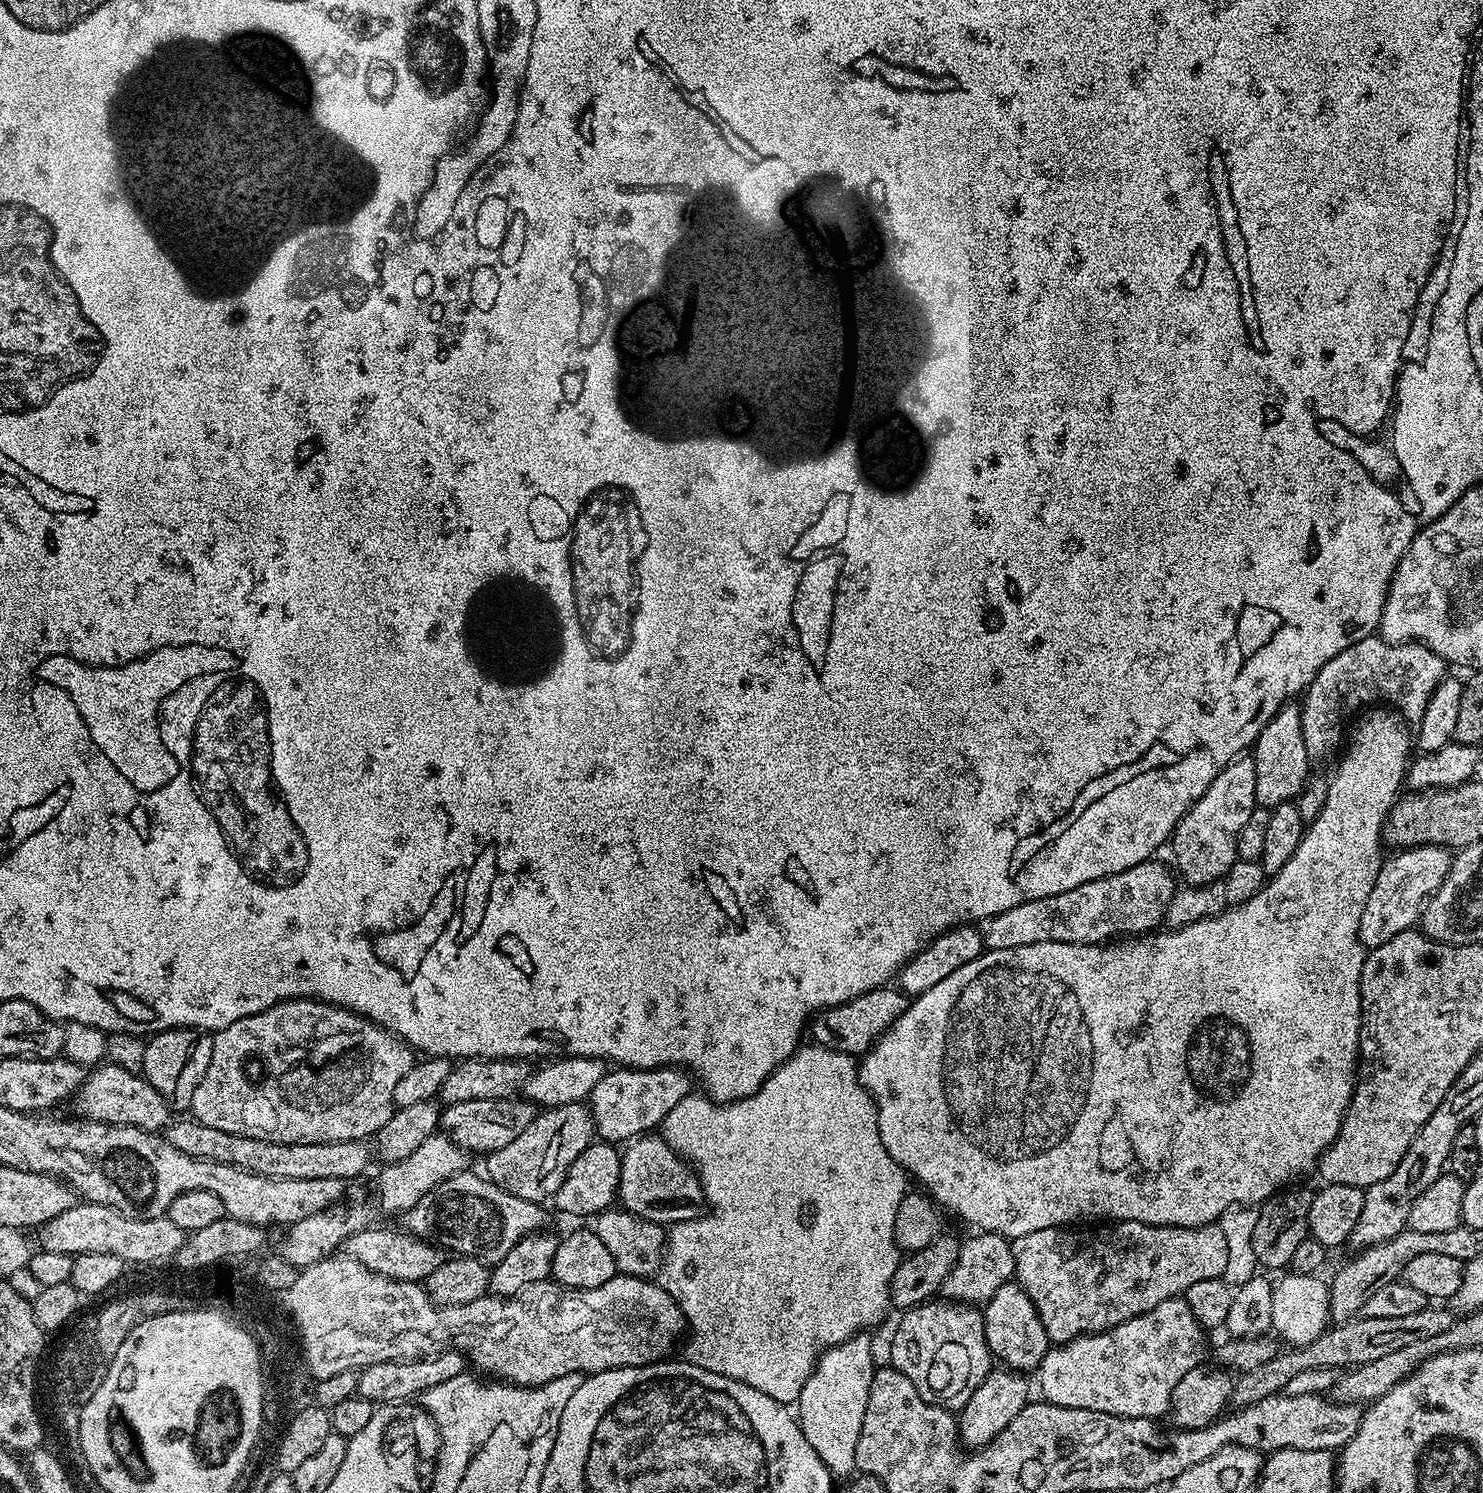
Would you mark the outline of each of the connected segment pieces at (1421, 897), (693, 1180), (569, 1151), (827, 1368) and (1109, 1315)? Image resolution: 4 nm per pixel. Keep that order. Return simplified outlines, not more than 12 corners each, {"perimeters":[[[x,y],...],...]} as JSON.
{"perimeters":[[[1438,844],[1385,859],[1360,919],[1365,949],[1411,929],[1453,853]],[[663,1135],[620,1157],[624,1211],[671,1226],[705,1211],[704,1188]],[[583,1103],[545,1108],[487,1153],[486,1176],[535,1204],[593,1142]],[[872,1340],[816,1358],[800,1435],[833,1477],[853,1475],[870,1398]],[[1219,1223],[1011,1241],[1053,1345],[1226,1270]]]}

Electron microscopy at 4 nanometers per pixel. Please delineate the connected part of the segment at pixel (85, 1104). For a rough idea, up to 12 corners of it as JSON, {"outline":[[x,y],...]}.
{"outline":[[103,1063],[70,1101],[77,1117],[159,1133],[167,1102],[143,1075]]}

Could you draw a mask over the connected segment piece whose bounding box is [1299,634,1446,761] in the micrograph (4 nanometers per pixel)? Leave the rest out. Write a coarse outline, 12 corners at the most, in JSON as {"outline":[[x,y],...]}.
{"outline":[[1354,642],[1299,707],[1313,761],[1375,700],[1419,724],[1446,661],[1419,642]]}

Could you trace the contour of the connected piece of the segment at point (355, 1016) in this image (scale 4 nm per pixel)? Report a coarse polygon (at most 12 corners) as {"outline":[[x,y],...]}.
{"outline":[[284,1000],[212,1036],[191,1115],[262,1142],[367,1141],[413,1049]]}

